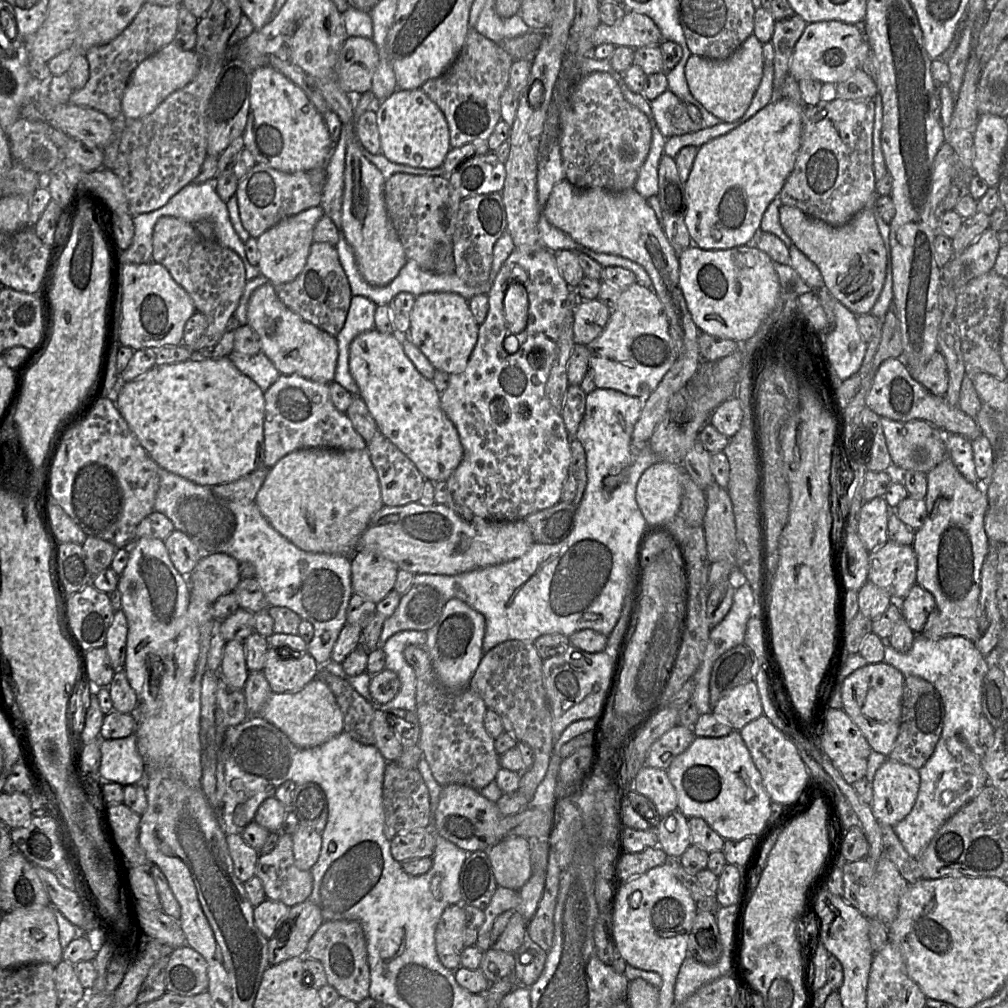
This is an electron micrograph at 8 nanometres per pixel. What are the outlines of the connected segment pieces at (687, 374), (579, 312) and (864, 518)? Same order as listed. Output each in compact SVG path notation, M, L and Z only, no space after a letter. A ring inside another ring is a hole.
M562 180L553 187L542 214L555 228L592 251L622 256L641 265L651 278L669 324L682 337L682 353L656 389L644 399L640 417L634 426L632 442L648 443L669 408L671 397L686 386L702 362L698 347L701 331L692 320L680 287L678 254L670 245L654 209L634 188L620 192L602 188L580 189Z
M598 299L579 301L574 310L574 341L587 346L600 335L609 317L610 310Z
M883 497L862 504L857 533L869 553L888 542L887 527L891 511Z

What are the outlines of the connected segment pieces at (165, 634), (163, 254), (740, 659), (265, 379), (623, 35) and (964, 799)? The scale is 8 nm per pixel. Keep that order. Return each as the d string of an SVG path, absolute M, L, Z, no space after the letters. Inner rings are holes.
M145 537L136 540L129 548L129 560L119 577L117 589L128 623L124 670L129 684L139 695L145 680L148 655L174 641L186 626L190 586L187 577L174 567L164 541ZM132 582L136 583L134 591L129 588Z
M162 216L154 227L152 261L168 269L173 279L189 294L196 311L203 313L207 319L207 329L201 338L186 347L192 353L214 347L237 309L247 283L241 257L216 240L204 239L194 223L173 216Z
M744 644L737 645L714 662L710 682L710 705L727 696L735 687L748 683L752 679L752 652Z
M232 351L227 356L237 369L252 379L265 392L280 376L280 372L263 353L248 356Z
M627 10L613 25L600 23L592 35L593 46L610 43L637 49L660 45L662 41L662 34L655 22L645 14L631 10Z
M916 634L911 650L900 653L881 639L885 645L883 662L902 674L921 677L939 691L945 704L944 727L936 748L928 761L919 769L920 787L911 812L893 828L905 850L919 860L939 828L957 811L969 803L986 786L988 776L983 769L985 748L978 738L982 713L982 681L990 666L975 644L962 636L931 640Z

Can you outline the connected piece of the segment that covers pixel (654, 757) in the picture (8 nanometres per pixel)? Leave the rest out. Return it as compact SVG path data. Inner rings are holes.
M675 725L651 745L646 756L646 765L667 770L674 758L684 752L694 738L692 728Z

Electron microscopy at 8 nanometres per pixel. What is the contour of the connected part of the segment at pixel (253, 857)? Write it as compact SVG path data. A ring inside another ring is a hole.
M227 834L226 841L233 860L234 872L244 883L255 876L260 853L249 846L240 834Z

